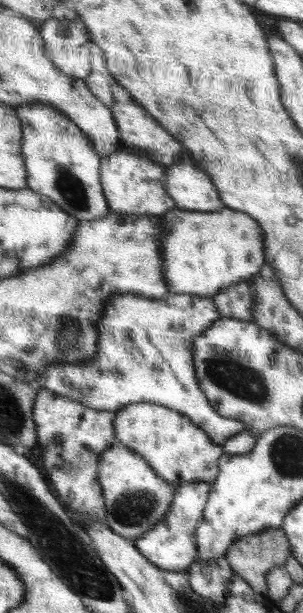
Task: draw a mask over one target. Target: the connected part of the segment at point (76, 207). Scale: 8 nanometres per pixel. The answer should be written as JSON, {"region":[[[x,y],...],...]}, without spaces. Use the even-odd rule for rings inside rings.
{"region":[[[25,104],[16,107],[22,128],[22,153],[27,171],[27,186],[39,194],[48,196],[53,202],[78,221],[97,220],[106,217],[109,205],[100,181],[100,156],[93,150],[89,138],[77,124],[69,120],[63,112],[45,104]]]}

